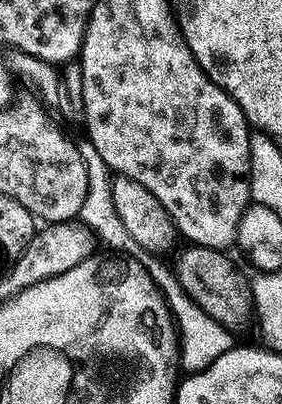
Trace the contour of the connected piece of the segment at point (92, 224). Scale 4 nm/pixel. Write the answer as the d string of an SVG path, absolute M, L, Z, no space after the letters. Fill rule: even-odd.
M83 137L78 140L77 146L81 155L81 161L85 161L87 166L87 192L85 193L85 205L81 205L77 219L83 223L95 235L100 244L112 247L112 252L123 257L130 257L137 264L146 265L146 273L150 276L160 295L165 300L170 314L173 316L174 326L177 328L177 350L179 353L179 363L184 372L194 373L203 371L221 353L225 353L233 346L231 339L232 332L223 324L218 323L209 313L205 313L195 304L181 289L174 270L170 266L162 267L159 263L151 263L157 259L156 252L147 251L129 234L129 229L125 229L121 217L117 217L117 208L113 205L113 193L111 192L112 172L105 165L101 153L97 153L97 145L93 145L90 139ZM151 263L151 264L149 264Z

